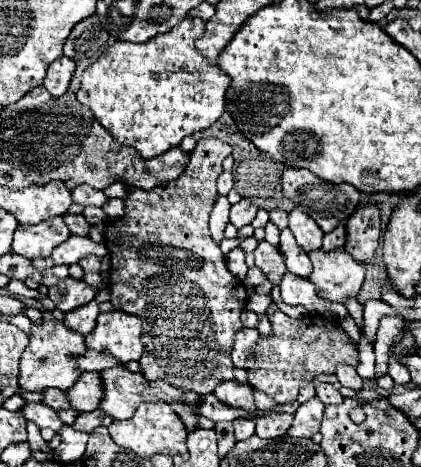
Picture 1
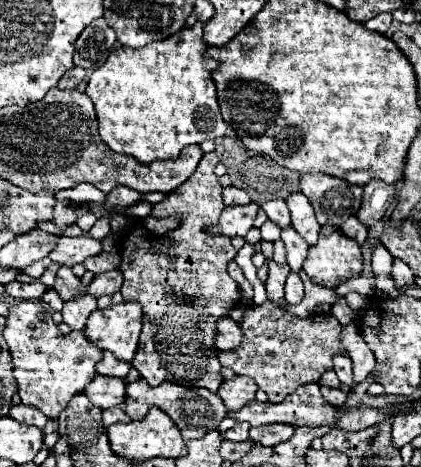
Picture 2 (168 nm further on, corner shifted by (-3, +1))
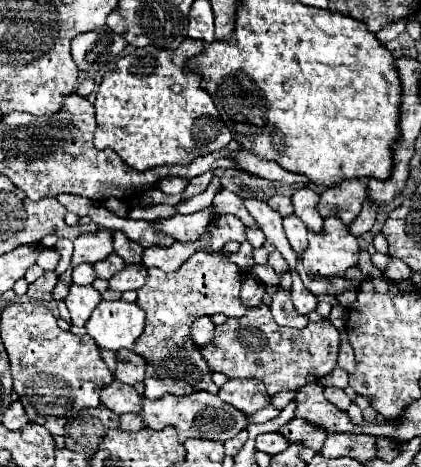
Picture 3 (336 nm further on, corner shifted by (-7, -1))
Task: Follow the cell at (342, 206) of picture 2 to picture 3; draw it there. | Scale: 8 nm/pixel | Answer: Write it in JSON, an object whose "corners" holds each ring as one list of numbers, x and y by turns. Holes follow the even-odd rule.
{"corners":[[345,180,335,188,327,188,319,196,317,210,323,218,337,216,349,226,359,216,365,198,367,198,367,186,361,180]]}

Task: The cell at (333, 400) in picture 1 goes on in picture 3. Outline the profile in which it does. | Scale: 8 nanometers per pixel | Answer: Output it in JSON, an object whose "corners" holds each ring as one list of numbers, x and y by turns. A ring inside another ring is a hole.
{"corners":[[325,388,325,390,323,390,323,394,331,400,331,404,333,404,333,406,337,406,337,408,339,408,339,410,343,410,343,412,345,412,345,410,349,408,349,404,351,404,349,396,347,396,341,388]]}

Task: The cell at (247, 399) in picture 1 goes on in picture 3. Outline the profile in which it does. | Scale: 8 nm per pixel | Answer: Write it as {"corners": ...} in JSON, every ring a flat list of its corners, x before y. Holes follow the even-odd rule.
{"corners":[[227,380,219,388,219,398,245,414,253,414,269,406,269,394,261,380]]}

